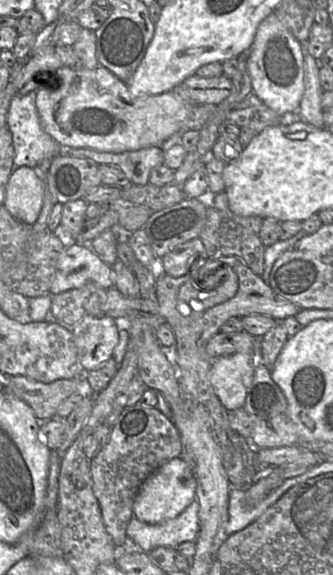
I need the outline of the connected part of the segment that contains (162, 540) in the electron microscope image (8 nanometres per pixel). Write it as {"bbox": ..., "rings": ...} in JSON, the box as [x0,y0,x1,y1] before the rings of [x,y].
{"bbox":[126,499,199,552],"rings":[[[194,499],[178,516],[156,524],[142,522],[133,515],[126,536],[145,552],[160,546],[176,549],[184,541],[195,541],[199,531],[199,506],[199,501]]]}

